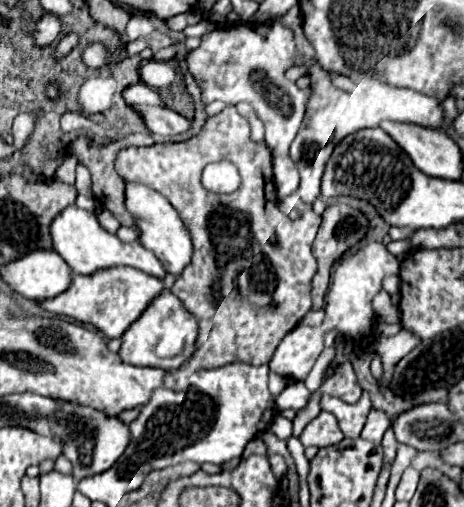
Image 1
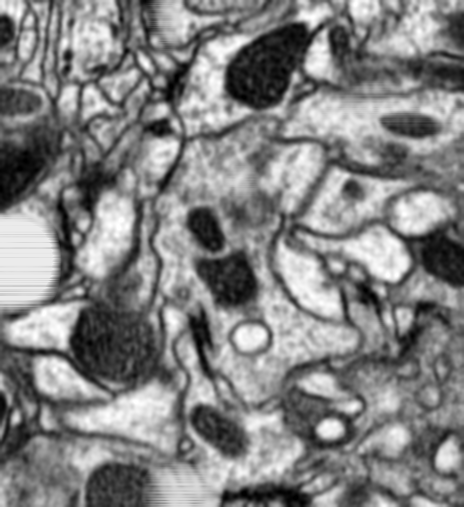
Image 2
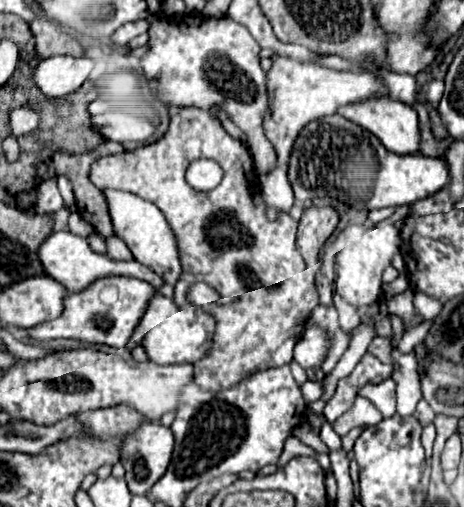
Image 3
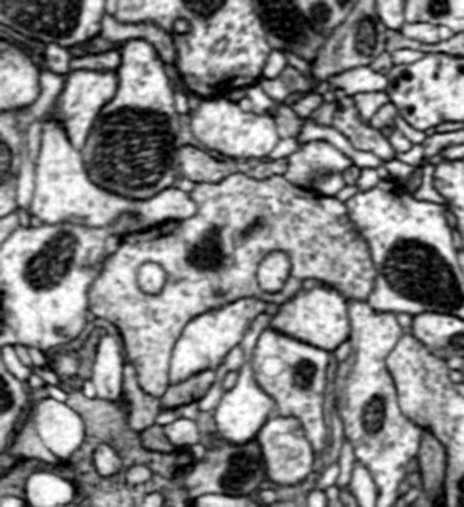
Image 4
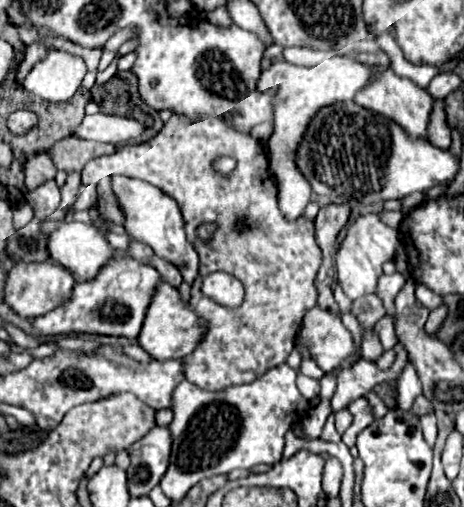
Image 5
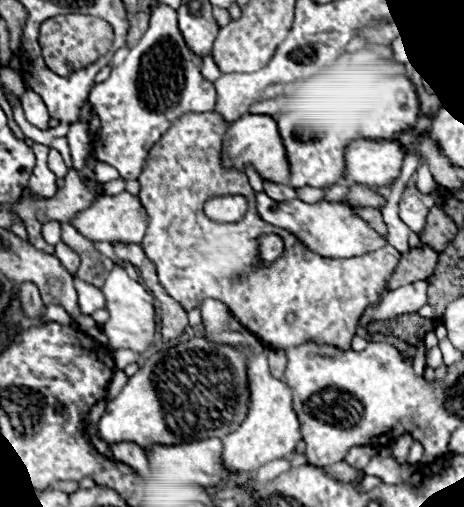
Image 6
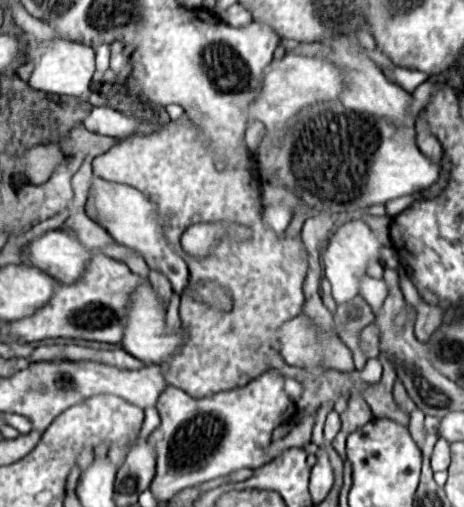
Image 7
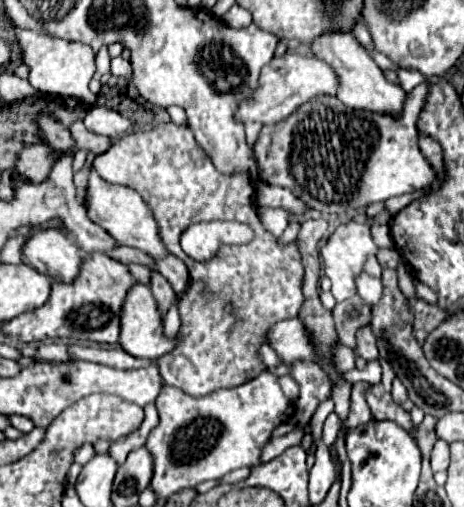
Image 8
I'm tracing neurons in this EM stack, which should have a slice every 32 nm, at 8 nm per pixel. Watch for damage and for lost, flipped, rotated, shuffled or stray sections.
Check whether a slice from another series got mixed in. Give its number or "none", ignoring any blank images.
none

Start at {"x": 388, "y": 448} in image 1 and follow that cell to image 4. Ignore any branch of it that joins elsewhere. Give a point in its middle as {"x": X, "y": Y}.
{"x": 383, "y": 64}

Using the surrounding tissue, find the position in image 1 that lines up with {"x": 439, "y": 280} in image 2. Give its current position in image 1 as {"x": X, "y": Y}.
{"x": 25, "y": 203}

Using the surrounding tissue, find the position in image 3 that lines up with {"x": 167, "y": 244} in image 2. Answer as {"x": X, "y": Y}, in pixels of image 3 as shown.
{"x": 289, "y": 265}

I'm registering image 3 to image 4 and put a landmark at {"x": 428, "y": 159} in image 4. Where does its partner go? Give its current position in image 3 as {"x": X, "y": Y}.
{"x": 323, "y": 450}

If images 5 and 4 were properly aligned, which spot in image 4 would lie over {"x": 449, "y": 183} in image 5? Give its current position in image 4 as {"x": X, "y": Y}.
{"x": 156, "y": 51}

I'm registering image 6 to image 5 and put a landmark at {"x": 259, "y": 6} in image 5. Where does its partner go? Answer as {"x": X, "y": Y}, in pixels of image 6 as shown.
{"x": 336, "y": 488}

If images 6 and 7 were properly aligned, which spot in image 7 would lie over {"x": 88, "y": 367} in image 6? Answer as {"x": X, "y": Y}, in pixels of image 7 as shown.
{"x": 414, "y": 235}

